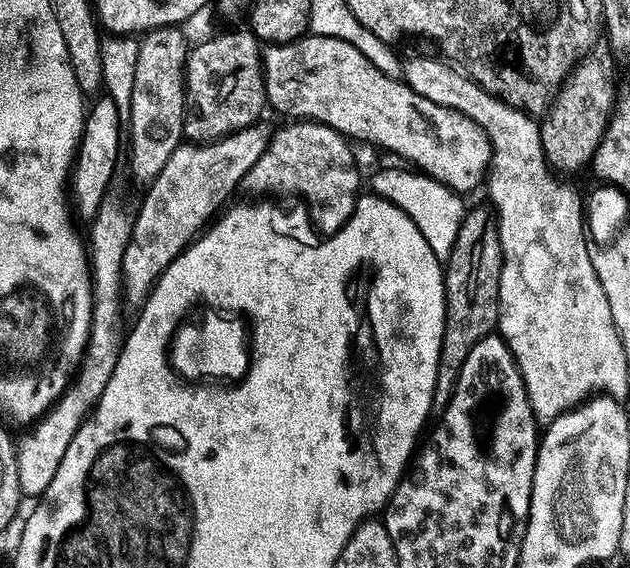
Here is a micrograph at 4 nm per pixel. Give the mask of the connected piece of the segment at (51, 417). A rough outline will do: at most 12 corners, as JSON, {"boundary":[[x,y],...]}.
{"boundary":[[111,188],[89,222],[88,363],[16,441],[23,498],[41,498],[118,362],[134,213]]}

